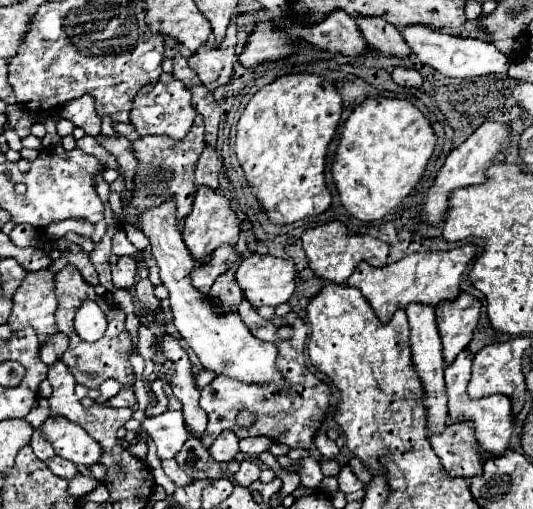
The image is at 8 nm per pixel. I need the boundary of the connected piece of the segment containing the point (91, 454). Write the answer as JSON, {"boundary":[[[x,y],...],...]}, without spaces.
{"boundary":[[[47,418],[39,428],[53,444],[57,456],[71,460],[73,464],[97,464],[103,454],[101,446],[81,426],[67,422],[65,418]]]}

